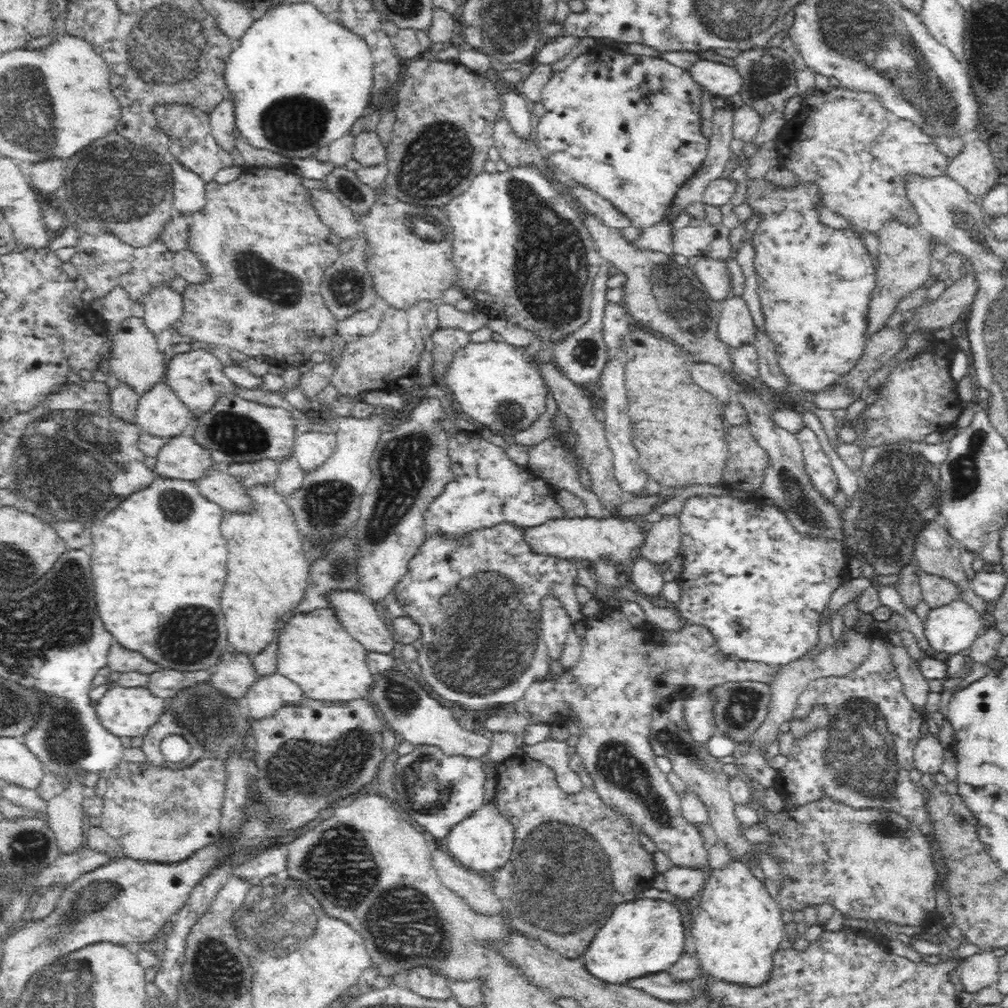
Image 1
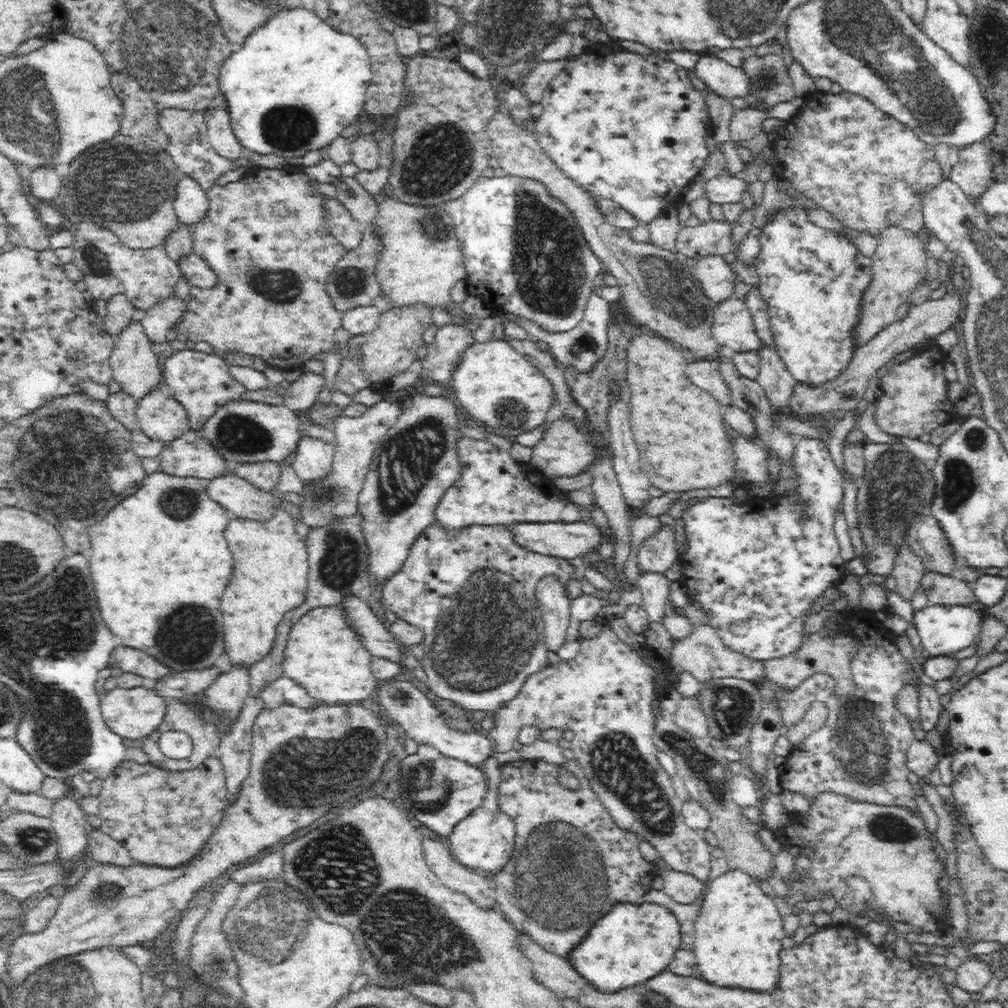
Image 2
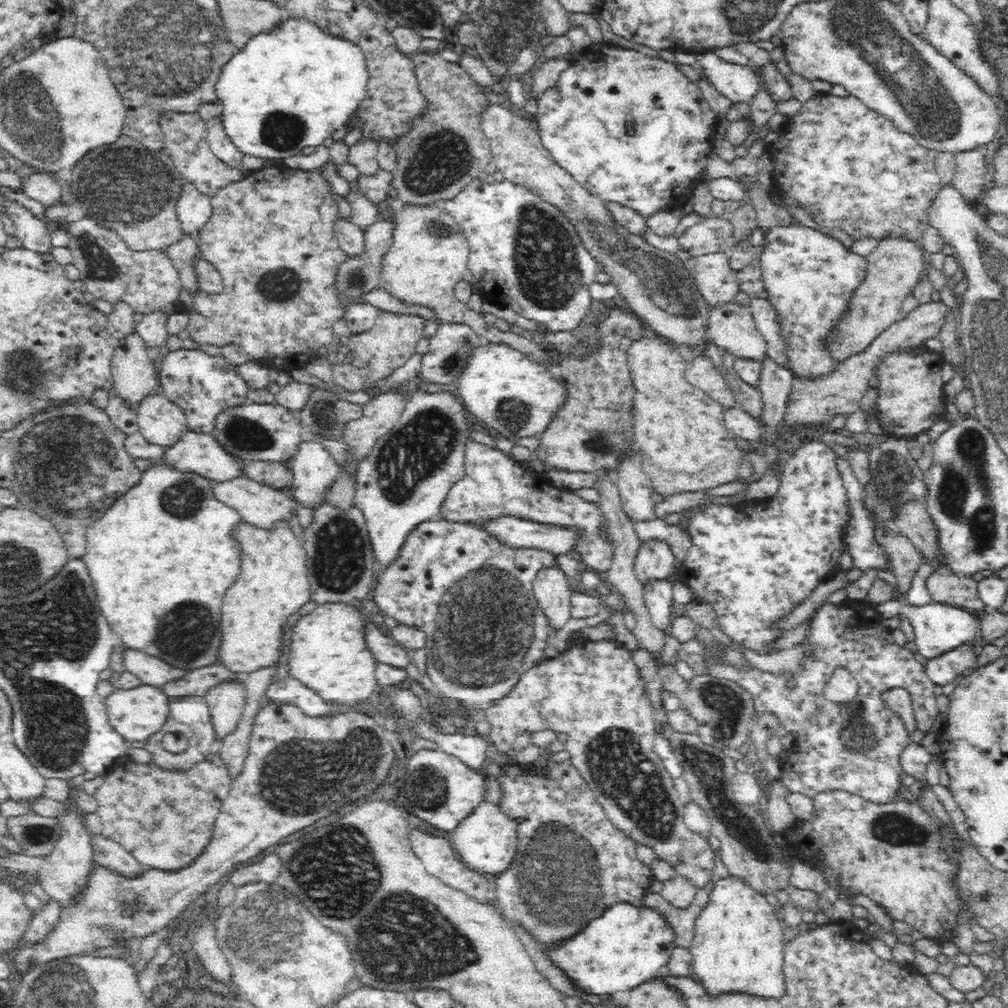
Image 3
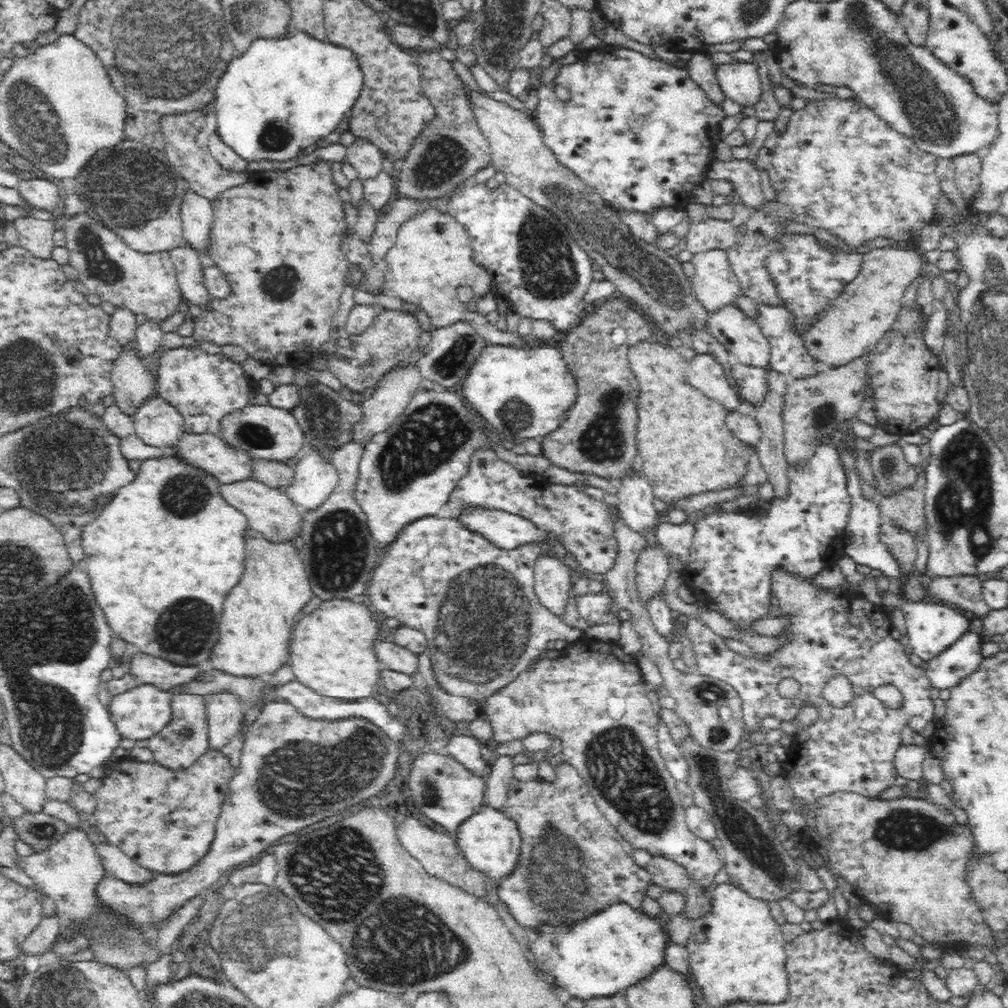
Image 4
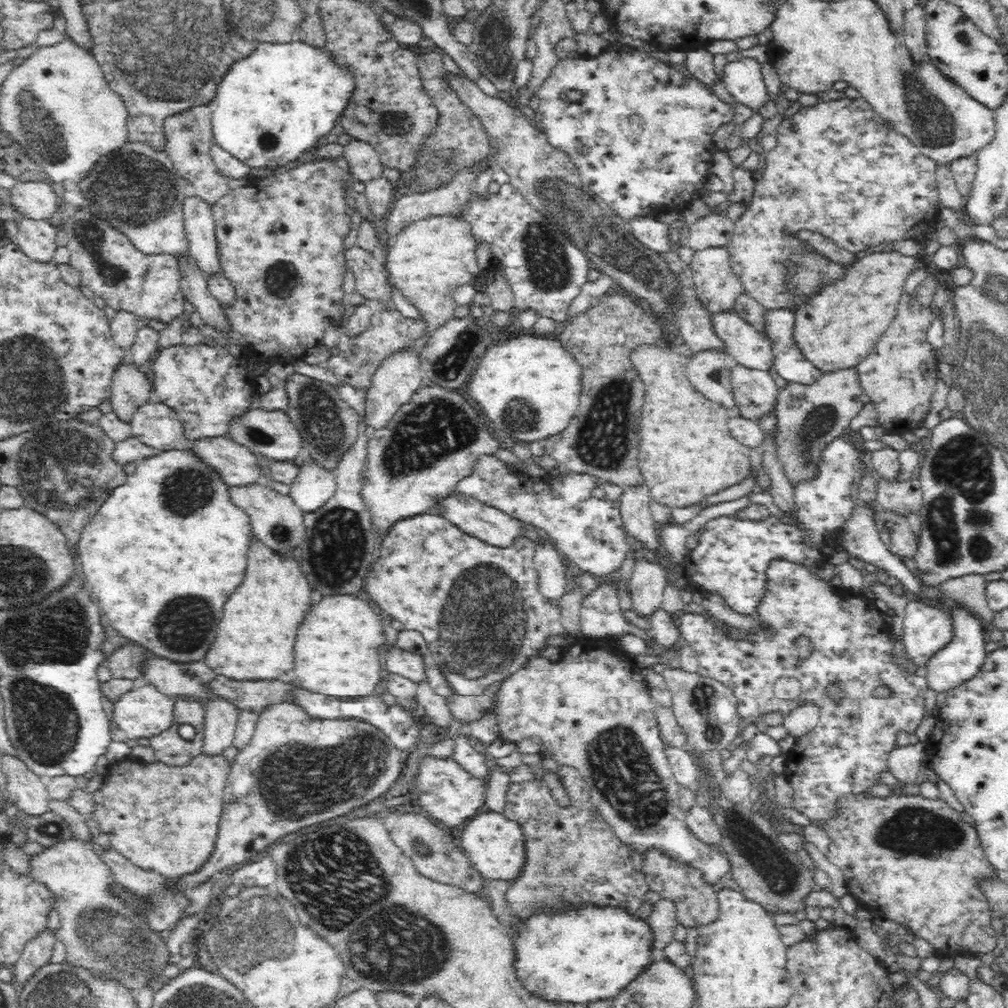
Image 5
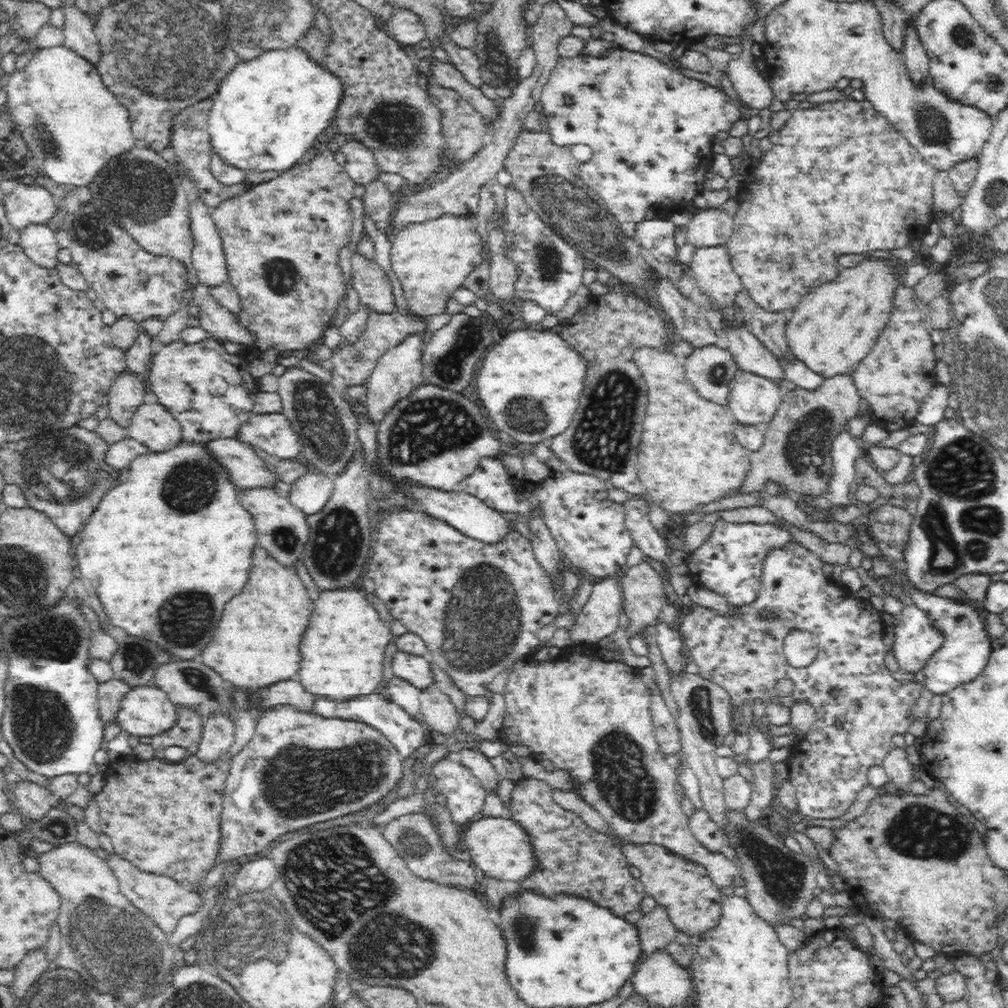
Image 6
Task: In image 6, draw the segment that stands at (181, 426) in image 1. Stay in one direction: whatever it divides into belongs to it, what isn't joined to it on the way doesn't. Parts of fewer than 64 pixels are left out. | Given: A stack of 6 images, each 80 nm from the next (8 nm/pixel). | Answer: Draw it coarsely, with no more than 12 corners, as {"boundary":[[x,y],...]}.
{"boundary":[[159,402],[142,403],[129,438],[151,452],[184,442],[177,417]]}

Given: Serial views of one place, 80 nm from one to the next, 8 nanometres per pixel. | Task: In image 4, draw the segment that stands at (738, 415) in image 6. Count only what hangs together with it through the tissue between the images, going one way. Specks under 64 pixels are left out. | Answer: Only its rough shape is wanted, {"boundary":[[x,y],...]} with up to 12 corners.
{"boundary":[[732,368],[742,397],[760,404],[766,392],[766,368]]}

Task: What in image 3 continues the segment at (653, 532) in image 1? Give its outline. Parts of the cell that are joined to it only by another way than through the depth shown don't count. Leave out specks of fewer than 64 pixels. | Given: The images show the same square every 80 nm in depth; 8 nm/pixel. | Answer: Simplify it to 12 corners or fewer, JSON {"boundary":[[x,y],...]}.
{"boundary":[[666,540],[640,544],[634,574],[672,578],[678,565]]}

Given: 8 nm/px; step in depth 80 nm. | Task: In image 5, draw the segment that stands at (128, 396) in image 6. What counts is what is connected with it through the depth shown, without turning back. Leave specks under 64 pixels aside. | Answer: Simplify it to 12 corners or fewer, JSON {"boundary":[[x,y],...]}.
{"boundary":[[118,363],[112,410],[130,423],[147,403],[152,379],[136,363]]}

